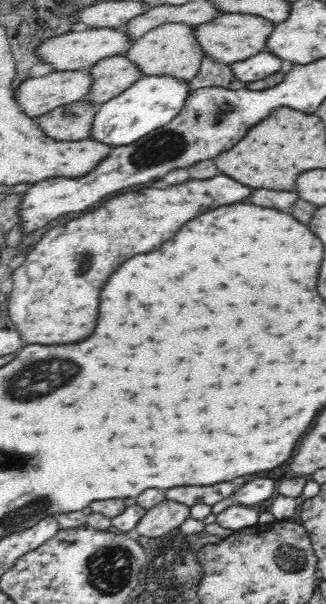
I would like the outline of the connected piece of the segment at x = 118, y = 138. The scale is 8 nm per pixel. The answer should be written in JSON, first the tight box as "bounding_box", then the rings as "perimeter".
{"bounding_box":[93,75,191,146],"perimeter":[[[144,75],[123,94],[117,95],[97,107],[94,118],[93,139],[111,146],[130,145],[146,134],[166,126],[183,110],[191,94],[189,81],[171,75]]]}

